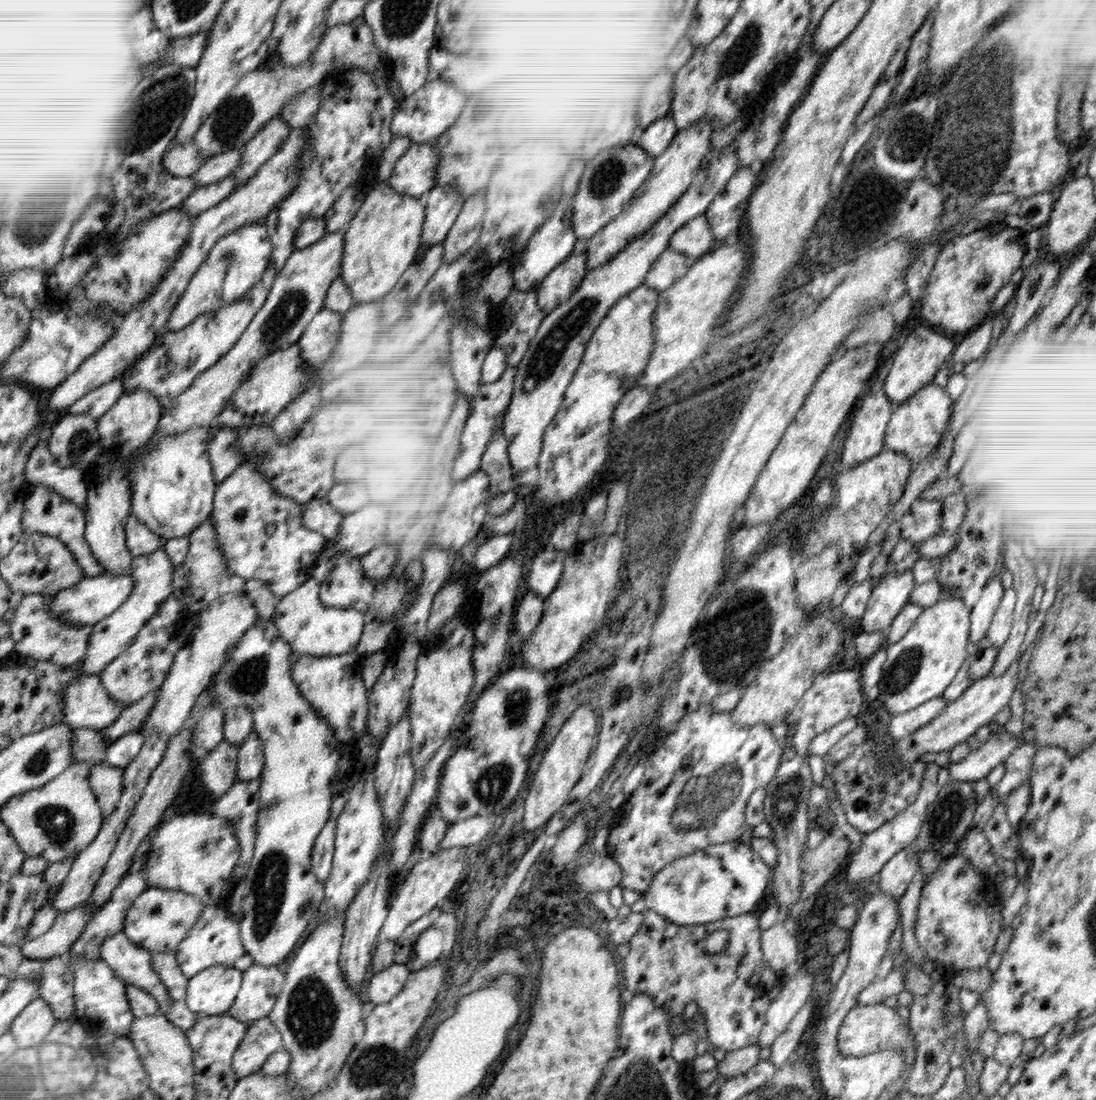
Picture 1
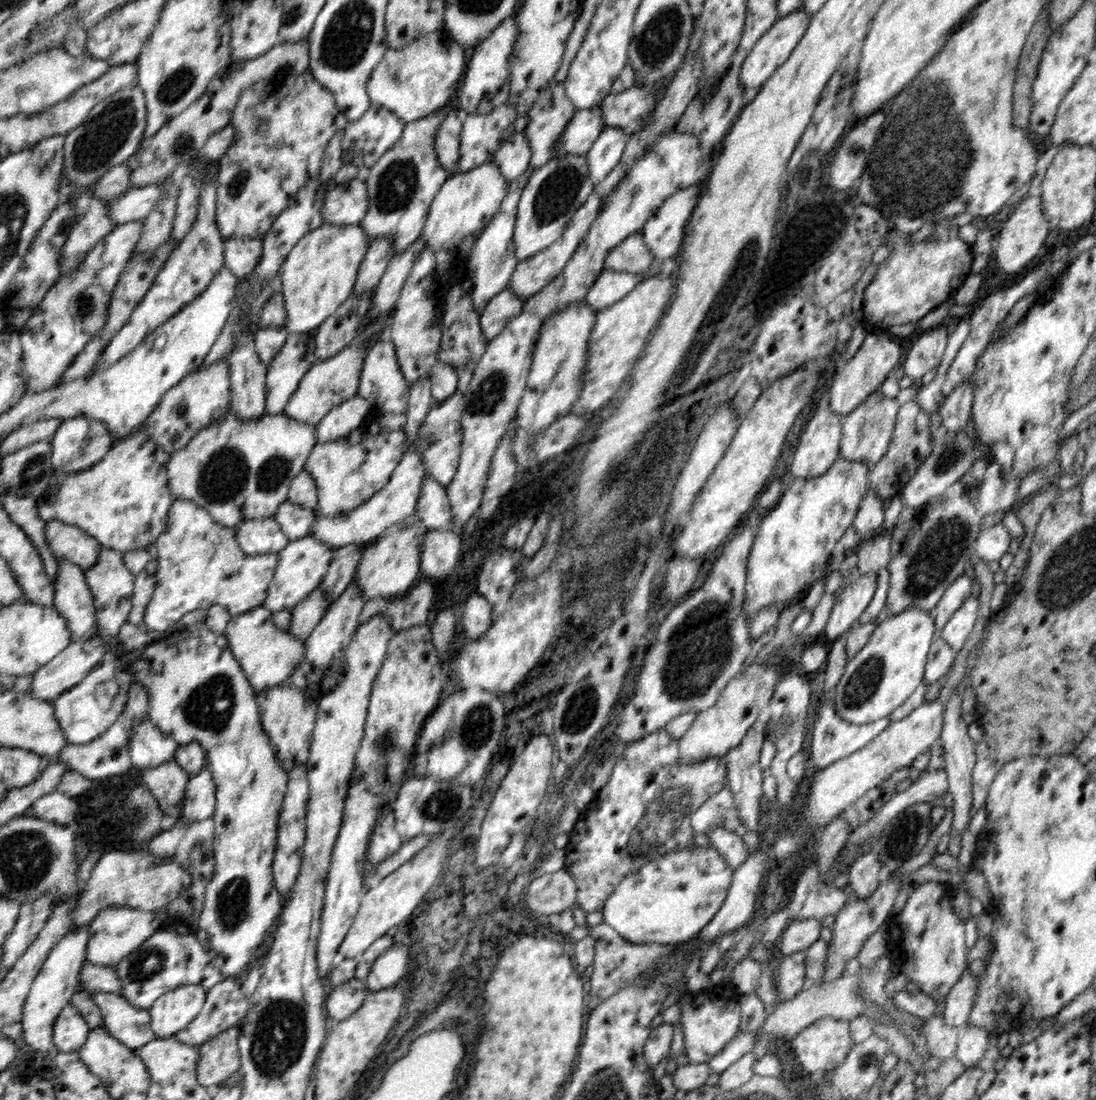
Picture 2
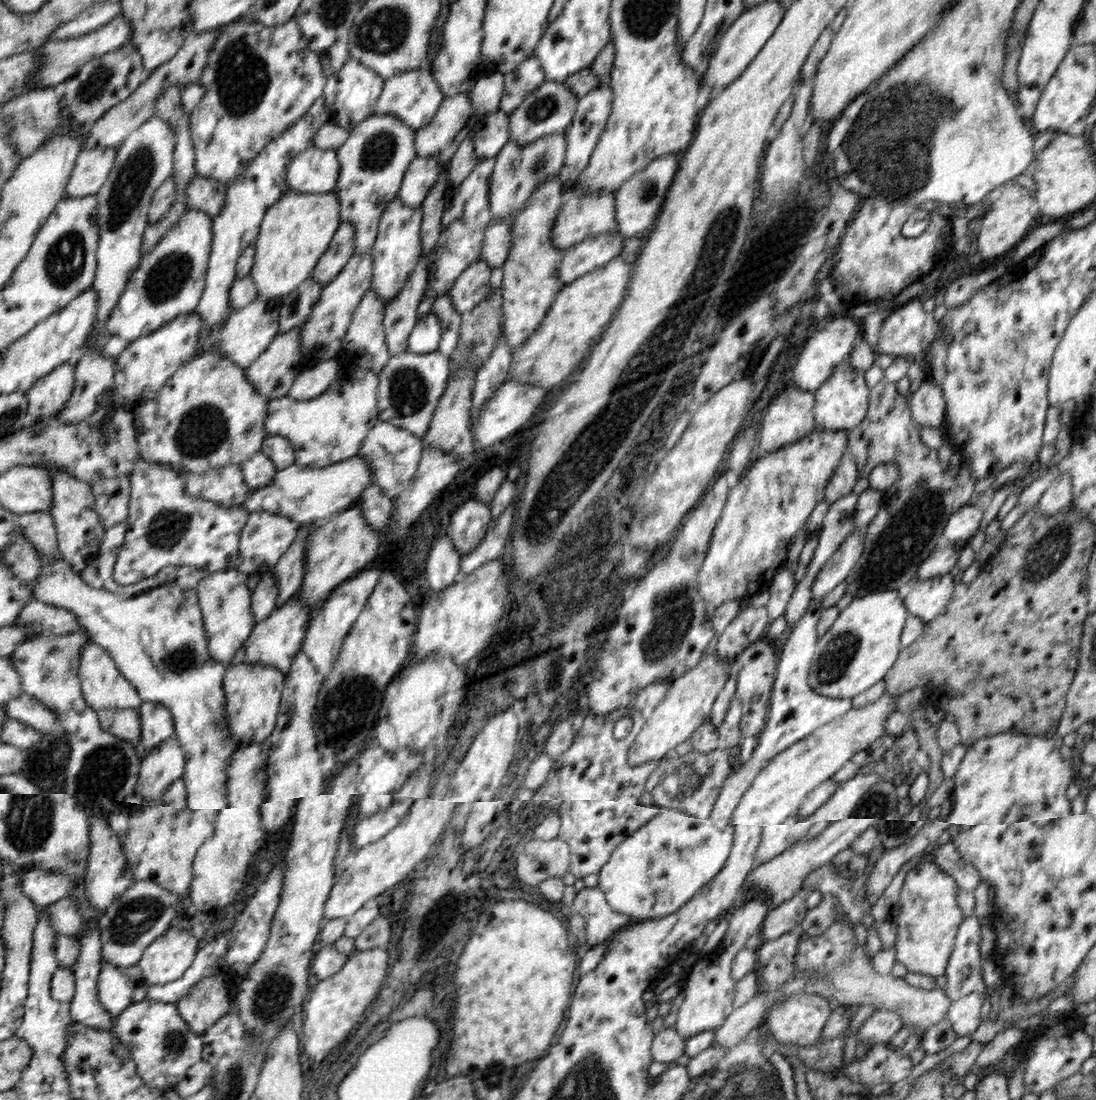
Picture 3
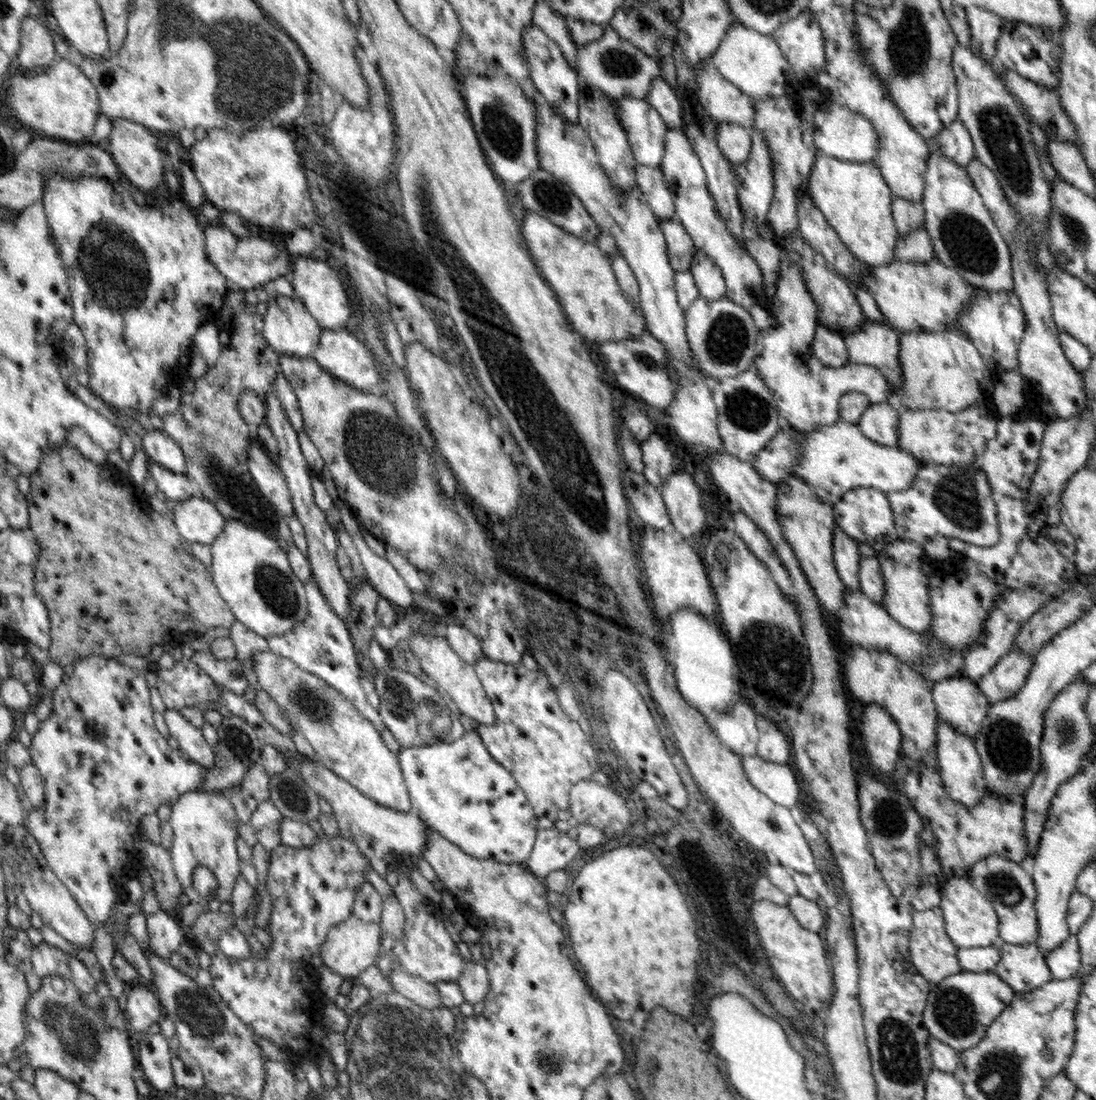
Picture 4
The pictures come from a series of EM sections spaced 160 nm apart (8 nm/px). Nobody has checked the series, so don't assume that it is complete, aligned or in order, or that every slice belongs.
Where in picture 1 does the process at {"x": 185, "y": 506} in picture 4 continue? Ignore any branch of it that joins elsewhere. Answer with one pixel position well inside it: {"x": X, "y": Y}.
{"x": 1000, "y": 629}

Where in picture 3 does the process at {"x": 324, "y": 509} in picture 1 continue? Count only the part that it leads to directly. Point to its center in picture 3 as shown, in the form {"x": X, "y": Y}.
{"x": 226, "y": 486}

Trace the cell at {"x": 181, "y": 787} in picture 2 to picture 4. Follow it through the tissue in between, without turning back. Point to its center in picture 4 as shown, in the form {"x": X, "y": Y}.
{"x": 1006, "y": 677}

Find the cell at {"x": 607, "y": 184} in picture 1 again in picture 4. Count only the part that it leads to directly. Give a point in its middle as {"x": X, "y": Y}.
{"x": 645, "y": 133}

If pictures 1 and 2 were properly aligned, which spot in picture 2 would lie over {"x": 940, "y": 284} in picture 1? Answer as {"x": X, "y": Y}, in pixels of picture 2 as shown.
{"x": 890, "y": 298}

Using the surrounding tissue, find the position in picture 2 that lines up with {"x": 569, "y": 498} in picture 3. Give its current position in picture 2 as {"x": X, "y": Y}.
{"x": 596, "y": 526}

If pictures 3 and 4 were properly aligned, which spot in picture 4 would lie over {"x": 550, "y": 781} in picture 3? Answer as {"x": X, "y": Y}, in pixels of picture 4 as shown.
{"x": 562, "y": 731}

